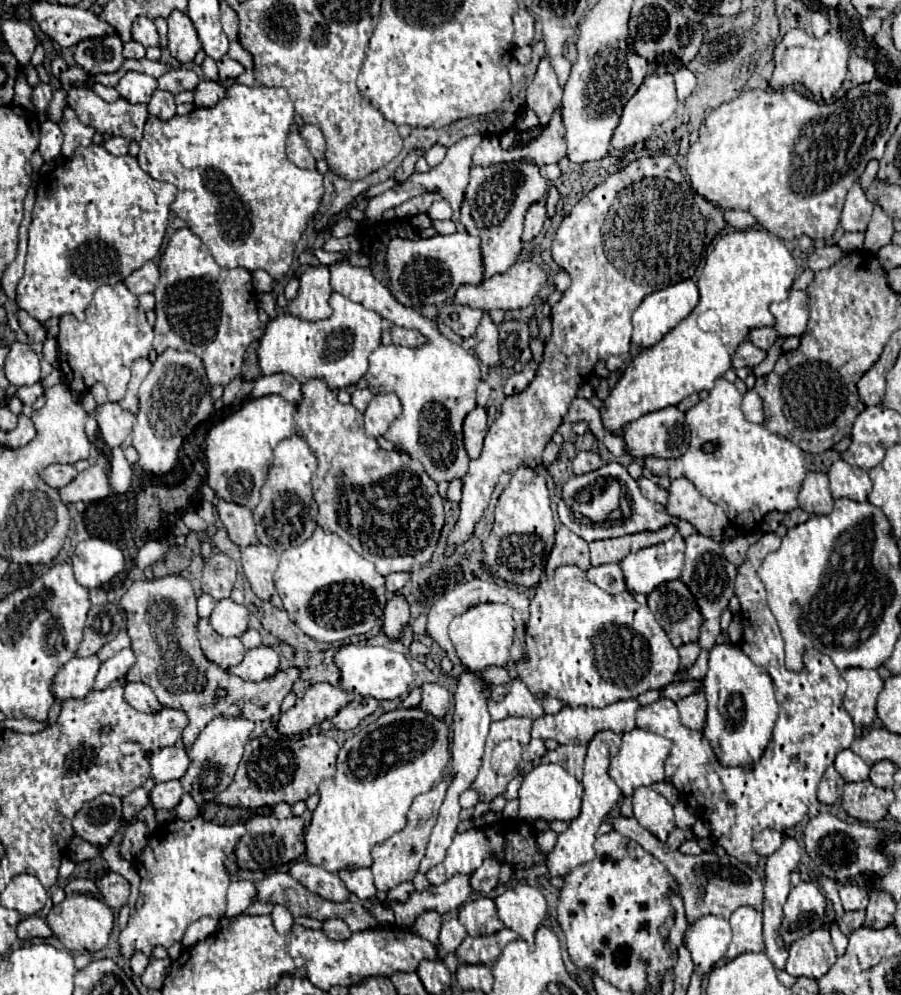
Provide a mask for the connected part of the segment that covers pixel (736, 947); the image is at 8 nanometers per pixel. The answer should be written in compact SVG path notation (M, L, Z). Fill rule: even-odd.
M742 906L730 916L728 924L732 928L732 942L730 942L728 952L724 954L722 962L730 962L744 952L762 952L764 950L760 912L756 912L750 906Z

